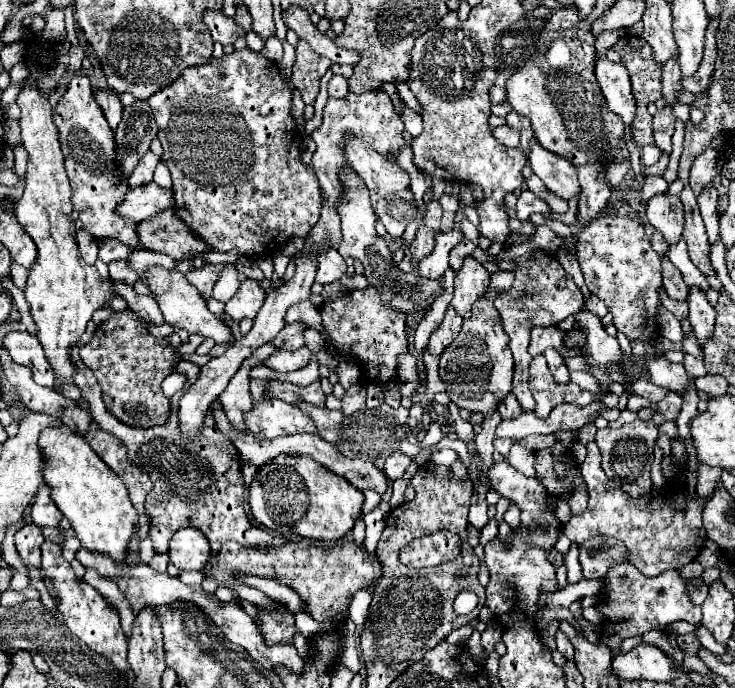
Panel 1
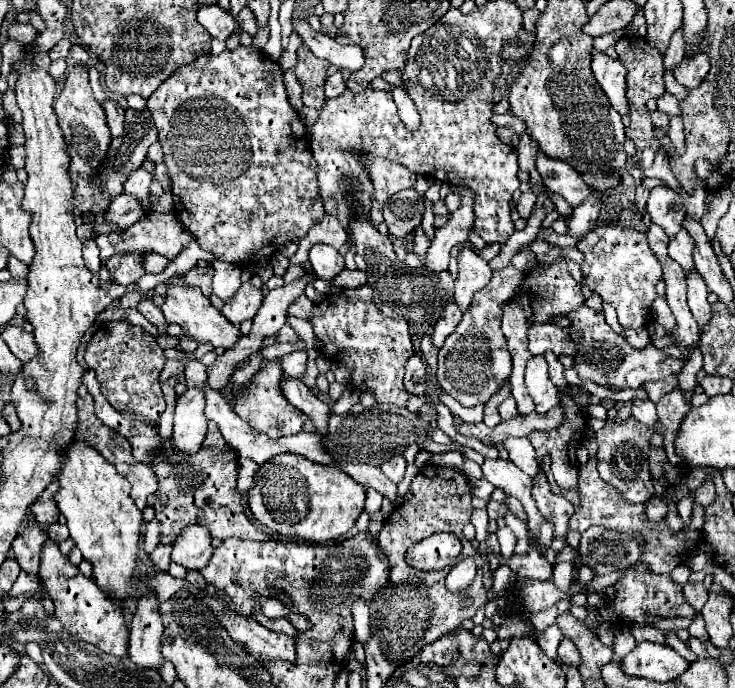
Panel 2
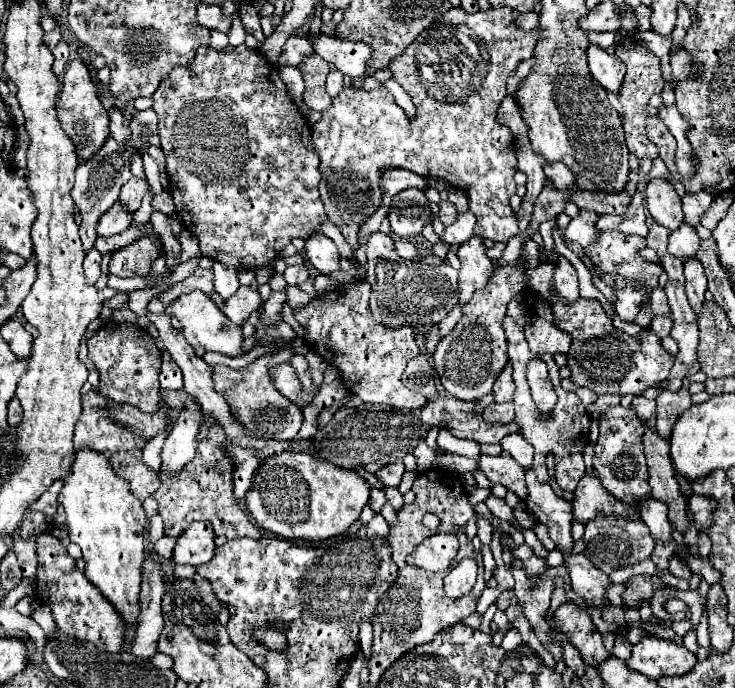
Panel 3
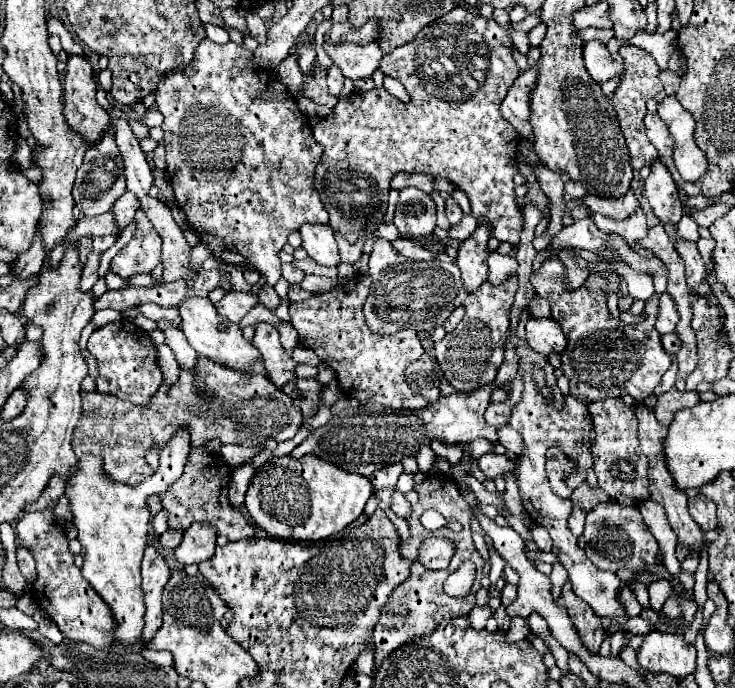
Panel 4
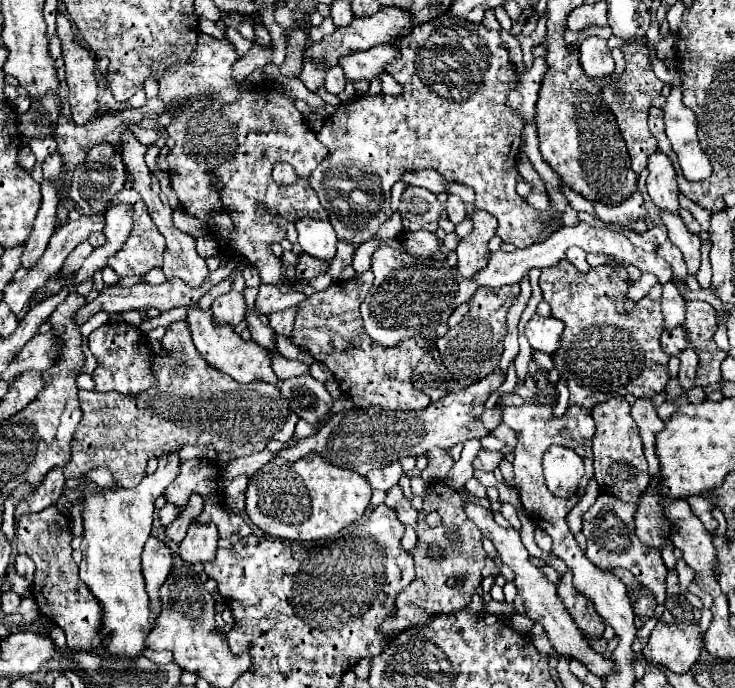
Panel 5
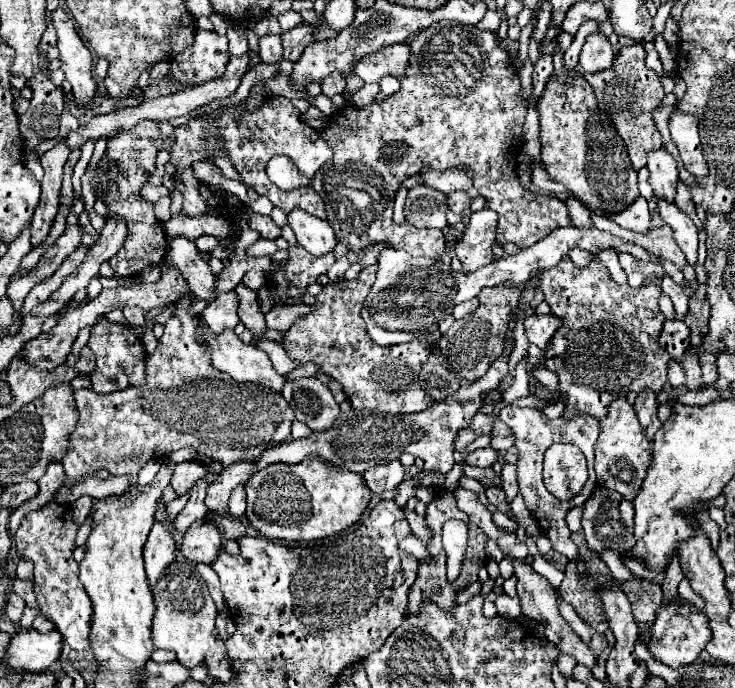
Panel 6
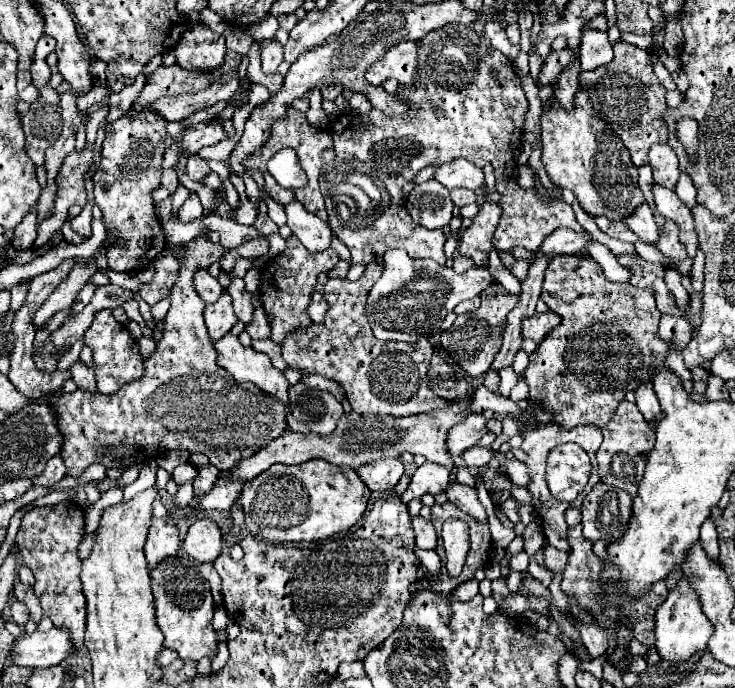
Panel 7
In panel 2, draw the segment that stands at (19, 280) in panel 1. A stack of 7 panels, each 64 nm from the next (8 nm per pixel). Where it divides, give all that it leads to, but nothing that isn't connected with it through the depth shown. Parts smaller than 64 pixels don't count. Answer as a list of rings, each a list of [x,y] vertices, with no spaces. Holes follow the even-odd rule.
[[[14,256],[8,258],[8,270],[14,278],[26,278],[29,273],[29,267],[24,266],[22,262],[18,262]]]

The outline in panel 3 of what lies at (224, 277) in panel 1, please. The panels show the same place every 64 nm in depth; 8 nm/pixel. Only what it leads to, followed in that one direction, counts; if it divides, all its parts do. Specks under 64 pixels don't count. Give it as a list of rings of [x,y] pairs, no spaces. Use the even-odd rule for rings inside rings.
[[[214,262],[214,290],[226,300],[238,290],[238,270],[220,262]]]

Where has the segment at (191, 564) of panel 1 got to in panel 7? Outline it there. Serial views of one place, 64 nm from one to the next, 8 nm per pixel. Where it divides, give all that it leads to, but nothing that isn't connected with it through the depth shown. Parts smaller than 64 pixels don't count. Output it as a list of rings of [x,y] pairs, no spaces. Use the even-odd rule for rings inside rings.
[[[196,520],[184,538],[184,550],[198,562],[214,562],[222,552],[222,532],[216,522]]]

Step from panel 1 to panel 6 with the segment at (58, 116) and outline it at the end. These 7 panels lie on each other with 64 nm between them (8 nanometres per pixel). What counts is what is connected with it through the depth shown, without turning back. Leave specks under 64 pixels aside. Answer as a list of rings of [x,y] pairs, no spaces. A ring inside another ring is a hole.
[[[56,8],[52,12],[52,24],[58,36],[58,50],[60,50],[60,70],[66,74],[66,80],[72,84],[72,96],[80,106],[88,106],[96,94],[96,80],[92,76],[92,54],[80,40],[78,32],[74,30],[74,22],[70,16]]]

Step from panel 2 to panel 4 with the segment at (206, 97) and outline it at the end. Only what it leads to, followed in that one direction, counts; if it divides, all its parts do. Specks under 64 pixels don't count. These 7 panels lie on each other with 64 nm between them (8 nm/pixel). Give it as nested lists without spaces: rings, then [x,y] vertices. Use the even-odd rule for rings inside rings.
[[[204,38],[196,52],[194,58],[190,60],[190,64],[186,64],[180,70],[172,70],[168,72],[168,76],[160,78],[158,90],[156,90],[156,108],[164,114],[164,146],[166,146],[166,172],[170,178],[170,184],[174,188],[174,196],[176,196],[176,204],[184,210],[190,226],[200,234],[202,242],[206,242],[212,250],[212,254],[216,258],[220,258],[222,262],[228,264],[238,264],[238,266],[250,266],[254,270],[258,270],[264,278],[266,284],[274,286],[280,280],[280,260],[276,260],[278,250],[282,250],[282,246],[288,242],[288,234],[292,230],[298,230],[304,222],[312,222],[312,224],[328,224],[328,212],[324,210],[318,192],[314,188],[314,168],[318,166],[320,158],[322,158],[322,148],[320,144],[316,144],[314,136],[312,136],[312,128],[308,124],[308,118],[296,108],[296,100],[292,98],[292,94],[288,94],[286,86],[278,80],[276,70],[254,70],[250,66],[252,60],[252,52],[244,50],[240,44],[228,42],[228,44],[216,44],[210,38]]]

